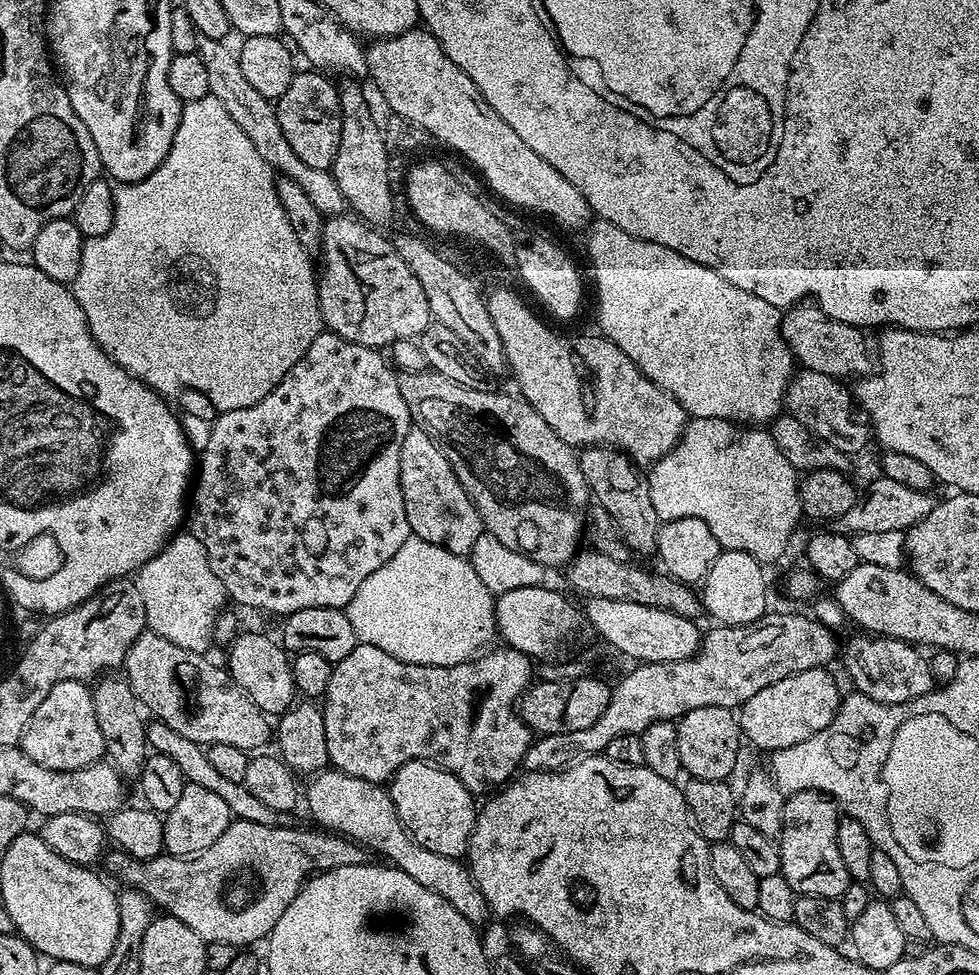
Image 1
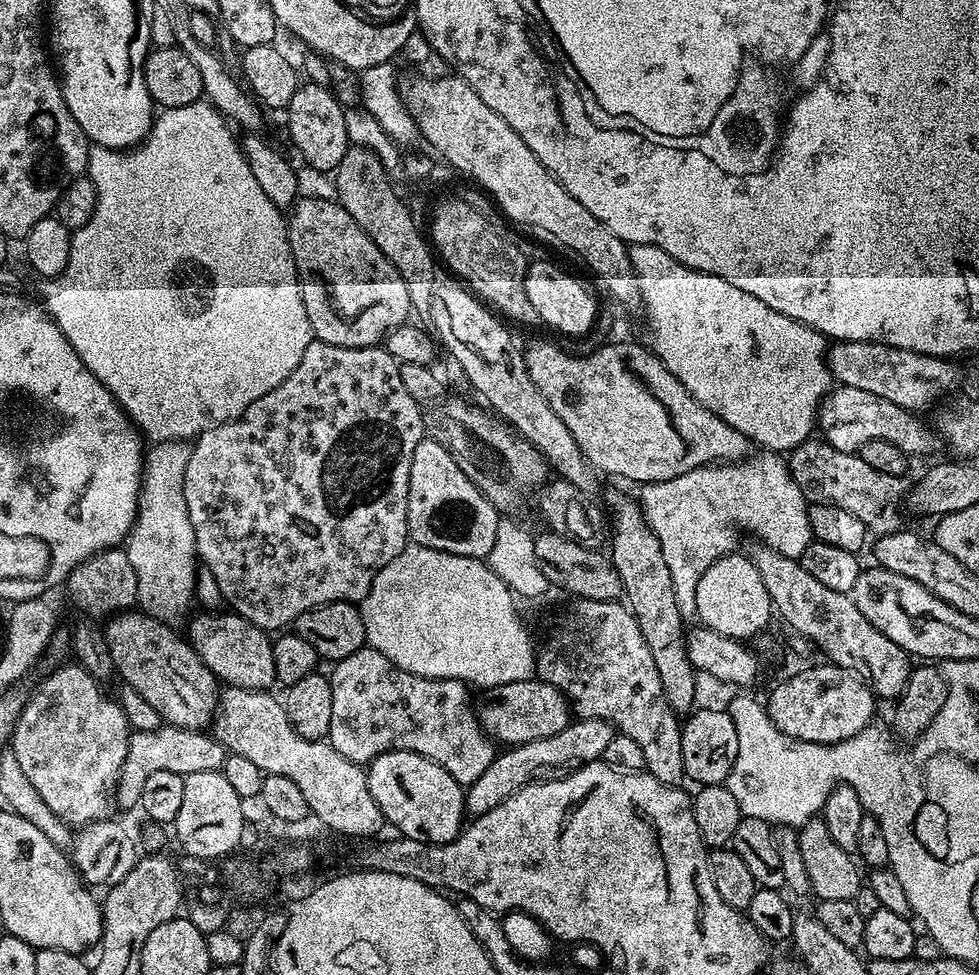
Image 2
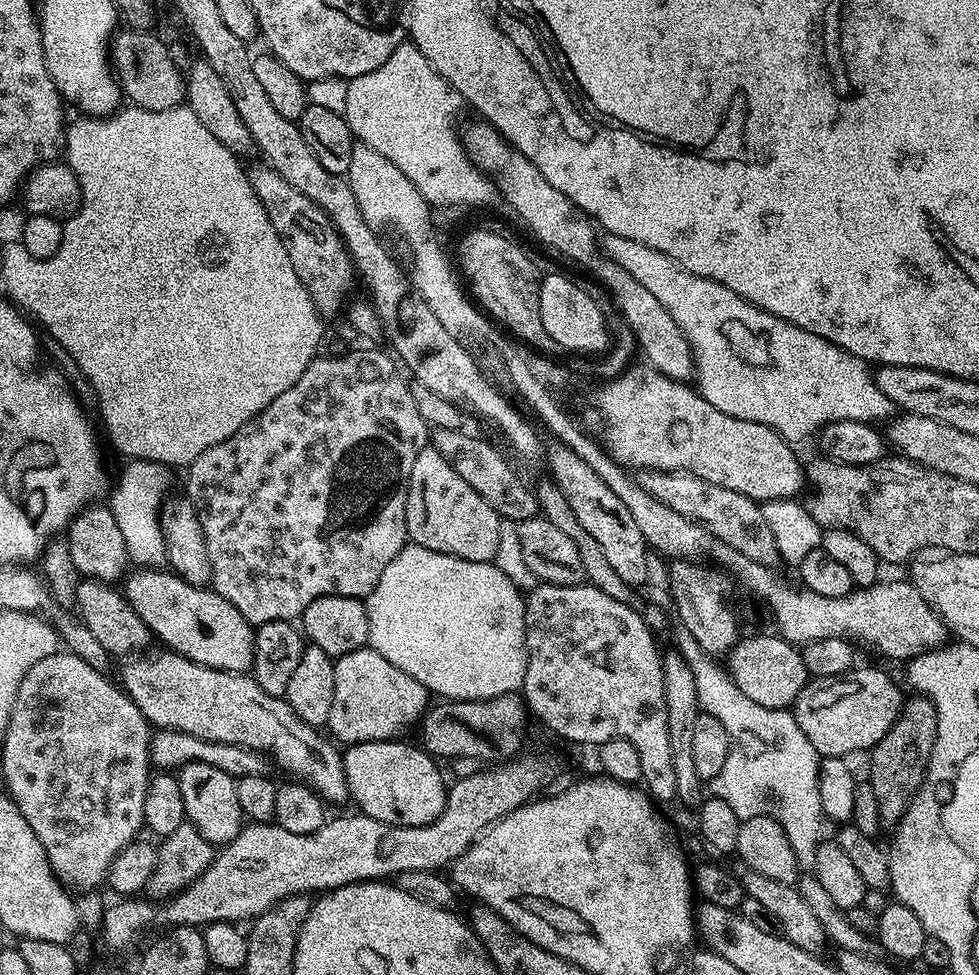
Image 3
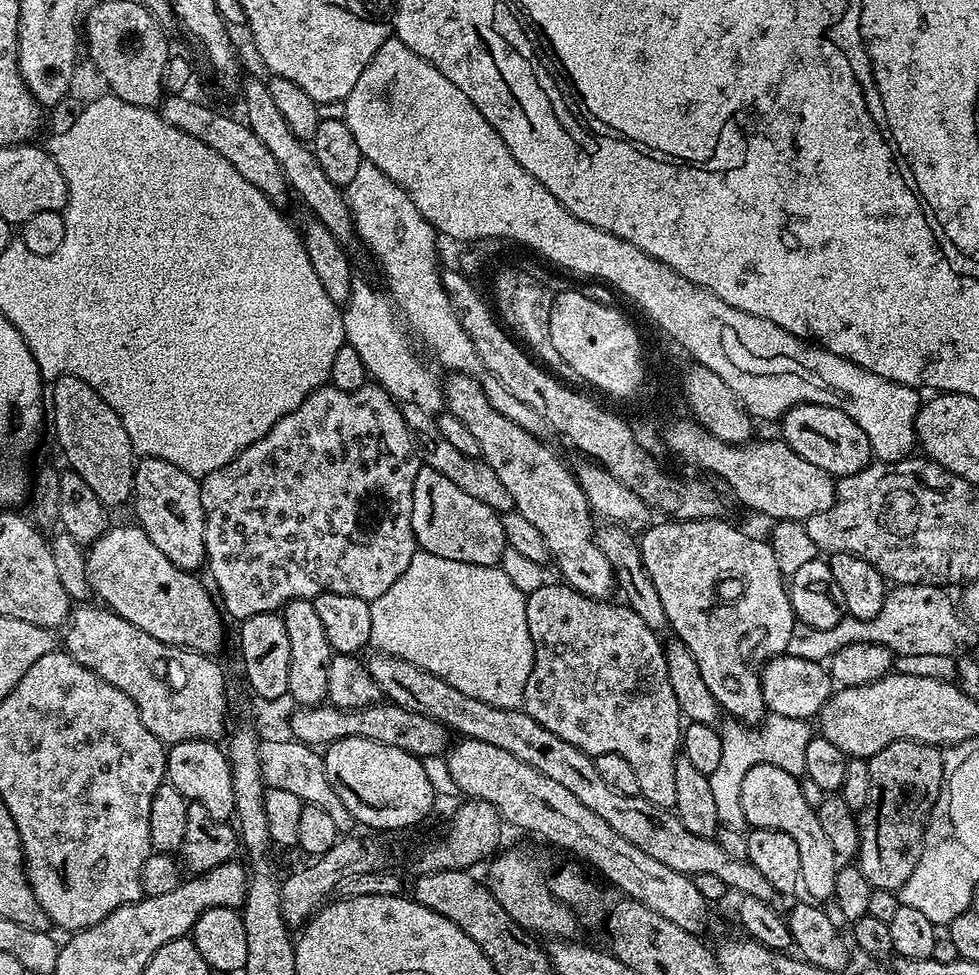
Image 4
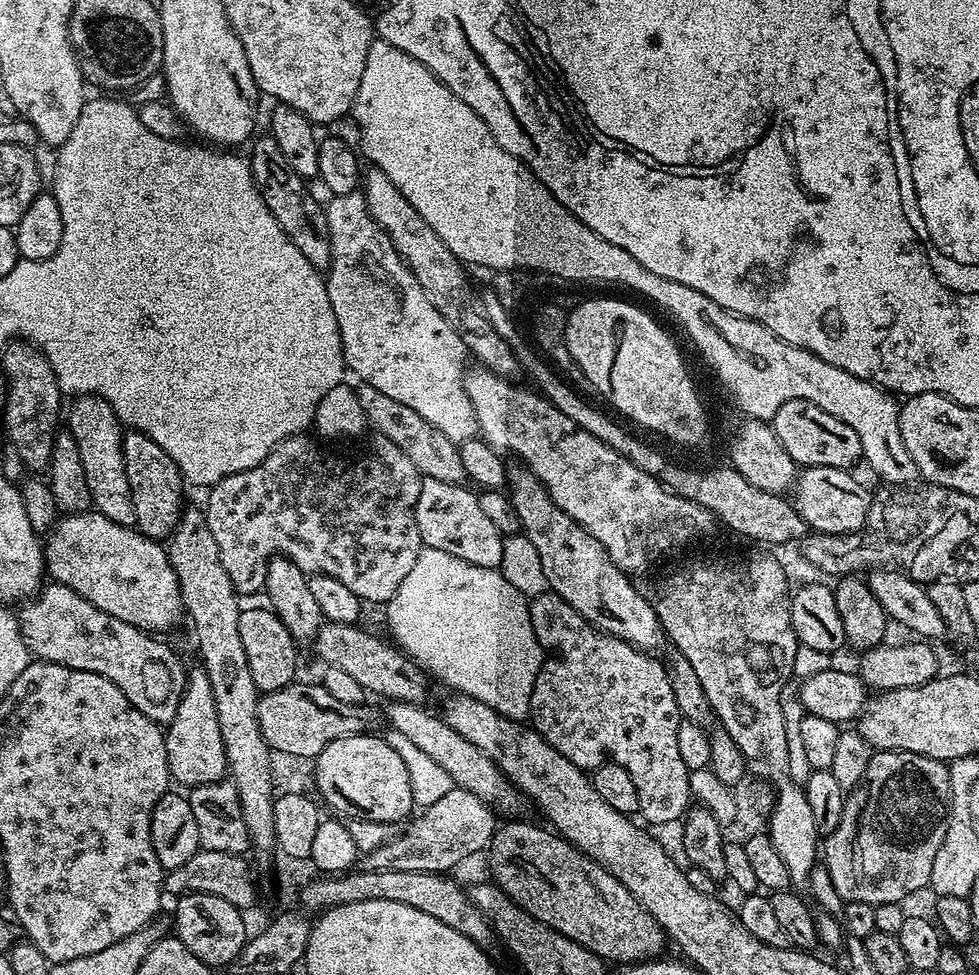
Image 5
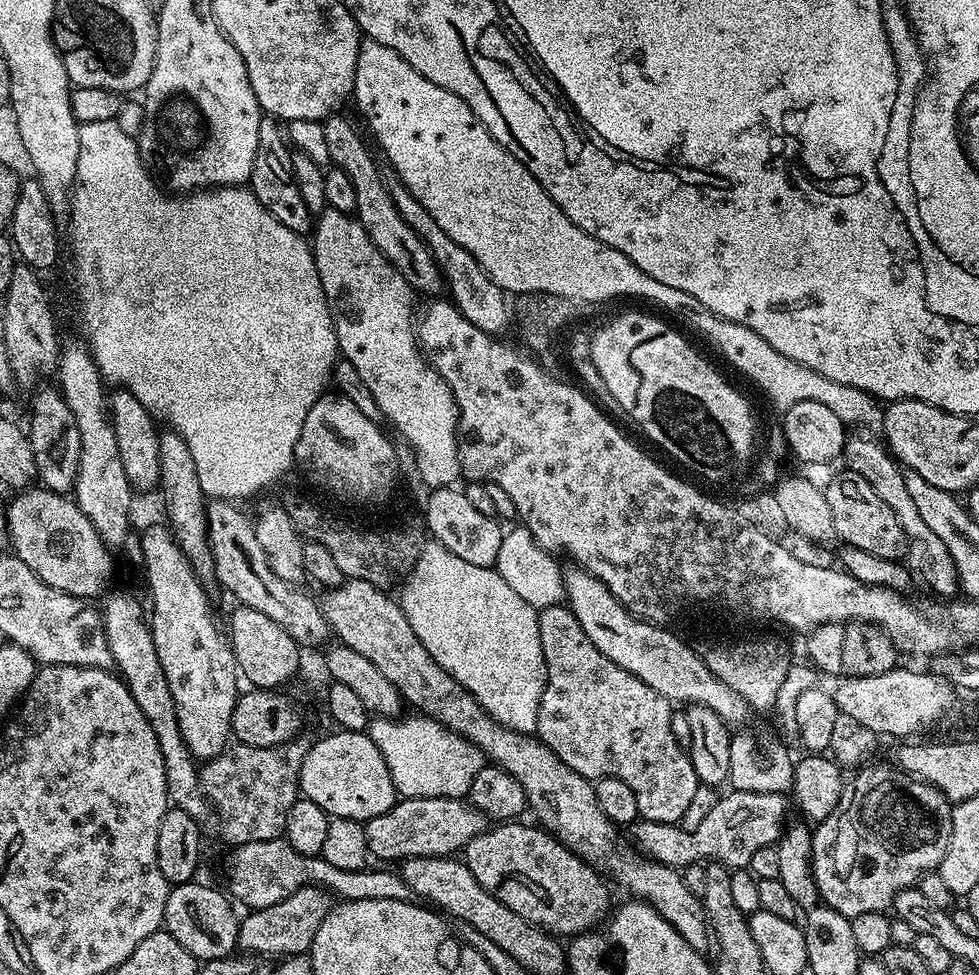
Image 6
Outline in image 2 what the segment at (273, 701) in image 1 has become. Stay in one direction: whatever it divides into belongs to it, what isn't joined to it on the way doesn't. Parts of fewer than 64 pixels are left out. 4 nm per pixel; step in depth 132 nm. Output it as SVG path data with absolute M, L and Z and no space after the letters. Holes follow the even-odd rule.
M231 610L200 615L204 616L196 616L189 622L186 636L199 652L204 665L216 675L217 681L233 688L249 690L268 690L276 684L273 637L265 629L254 626Z

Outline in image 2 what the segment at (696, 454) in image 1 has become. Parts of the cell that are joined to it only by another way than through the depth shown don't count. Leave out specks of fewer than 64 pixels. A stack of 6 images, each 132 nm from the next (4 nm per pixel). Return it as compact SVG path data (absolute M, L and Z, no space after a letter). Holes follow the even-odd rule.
M762 450L757 453L756 455L753 453L735 462L722 462L706 467L698 467L692 471L687 471L686 474L679 475L678 478L663 480L660 483L645 484L639 491L641 494L640 496L638 495L638 502L643 510L647 524L654 530L654 534L658 538L659 548L662 550L662 556L666 561L666 566L670 570L670 578L674 584L675 605L678 606L679 616L682 617L686 624L692 624L697 621L697 586L699 579L702 578L702 574L706 572L714 561L722 556L731 555L737 549L735 546L738 542L740 526L743 526L750 533L756 534L756 538L761 543L778 550L780 556L790 557L792 559L799 559L802 553L805 552L806 546L813 541L808 512L810 505L802 494L802 490L798 489L798 484L794 482L792 472L787 466L787 461L779 453L772 453L767 450Z

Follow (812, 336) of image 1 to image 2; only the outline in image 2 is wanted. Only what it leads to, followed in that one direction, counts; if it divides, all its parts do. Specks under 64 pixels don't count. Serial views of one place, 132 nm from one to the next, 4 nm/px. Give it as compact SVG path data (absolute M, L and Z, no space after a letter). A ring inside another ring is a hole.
M837 340L827 349L828 368L837 385L854 386L878 394L878 398L890 398L894 406L902 406L907 412L923 413L923 408L936 404L960 380L960 372L951 359L943 356L927 356L910 350L902 350L874 342Z

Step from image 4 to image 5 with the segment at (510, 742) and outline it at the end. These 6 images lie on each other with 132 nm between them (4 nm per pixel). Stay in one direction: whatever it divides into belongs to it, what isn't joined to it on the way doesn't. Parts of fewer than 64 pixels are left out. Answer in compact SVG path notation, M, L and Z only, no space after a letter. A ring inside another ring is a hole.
M323 623L314 641L316 652L329 668L351 674L365 693L385 696L385 701L410 702L423 705L428 696L429 677L416 661L397 650L387 639L379 640L372 632L356 624Z

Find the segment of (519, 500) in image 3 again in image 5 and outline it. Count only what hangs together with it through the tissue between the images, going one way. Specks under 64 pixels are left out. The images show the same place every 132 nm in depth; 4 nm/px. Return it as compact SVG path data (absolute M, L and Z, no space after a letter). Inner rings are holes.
M360 382L355 385L355 389L358 394L358 403L362 405L365 421L371 427L373 424L379 435L390 438L390 442L394 442L394 446L398 446L398 450L402 450L402 454L406 454L406 458L414 462L421 477L451 484L464 484L468 480L466 469L462 467L459 447L450 442L450 438L446 438L442 430L430 426L430 422L426 422L426 418L421 418L415 410L410 410L410 406L389 398L375 386Z

